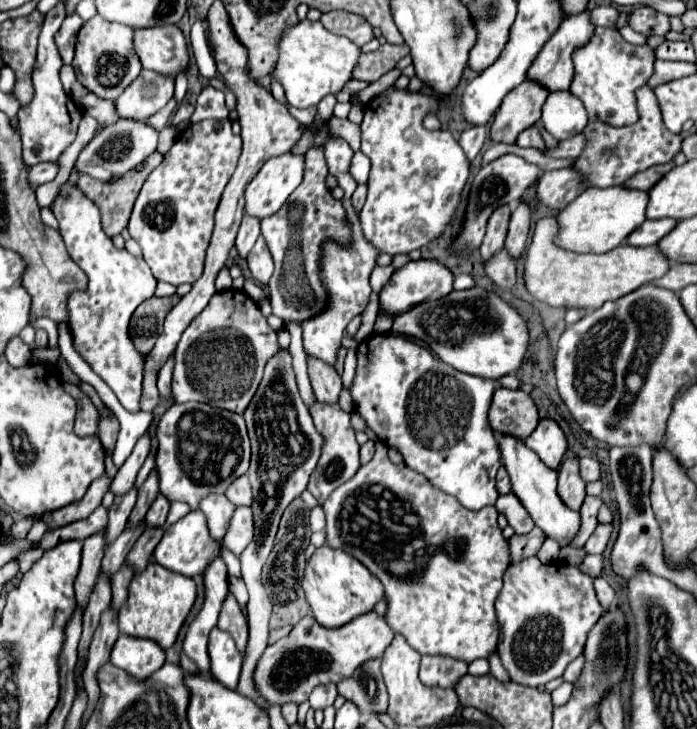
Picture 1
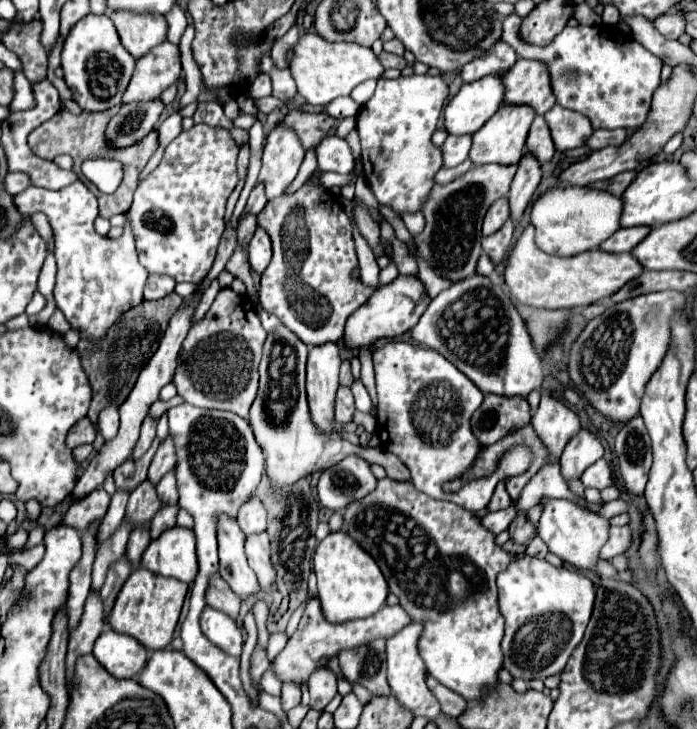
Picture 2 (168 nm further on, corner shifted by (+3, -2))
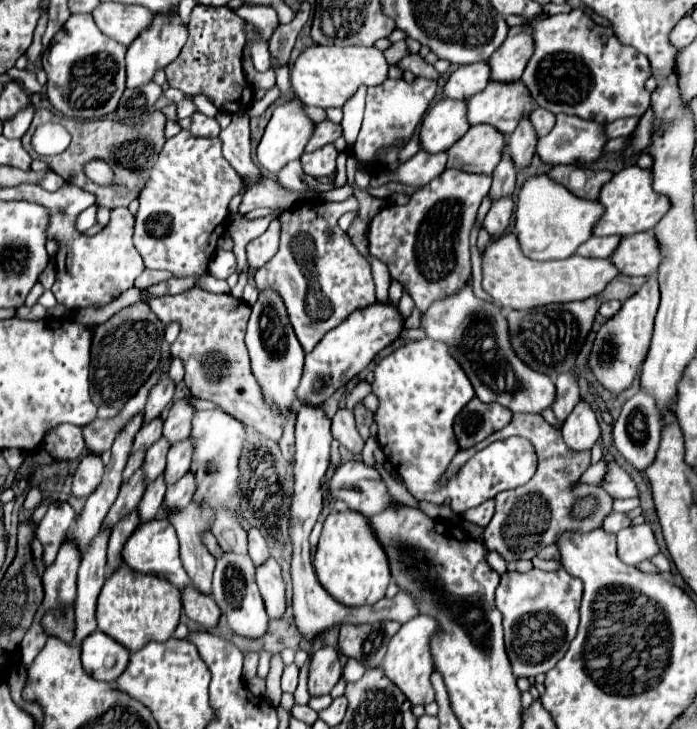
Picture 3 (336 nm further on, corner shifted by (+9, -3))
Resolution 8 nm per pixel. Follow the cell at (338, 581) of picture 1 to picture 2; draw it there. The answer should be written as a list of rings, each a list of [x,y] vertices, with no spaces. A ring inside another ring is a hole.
[[[345,532],[329,534],[325,540],[319,542],[313,556],[313,570],[317,574],[321,612],[333,624],[359,620],[375,614],[385,604],[385,598],[389,594],[387,582],[375,560]]]

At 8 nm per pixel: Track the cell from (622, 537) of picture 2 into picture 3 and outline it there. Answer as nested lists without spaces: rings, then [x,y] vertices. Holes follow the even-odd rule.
[[[649,523],[633,525],[617,533],[617,555],[627,565],[639,565],[659,553],[653,529]]]

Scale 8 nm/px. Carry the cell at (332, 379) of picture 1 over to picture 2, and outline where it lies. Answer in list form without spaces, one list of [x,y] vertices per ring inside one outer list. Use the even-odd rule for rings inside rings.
[[[339,386],[337,402],[335,402],[335,420],[341,424],[347,424],[347,422],[351,422],[353,412],[355,412],[355,406],[353,406],[351,390],[345,386]]]

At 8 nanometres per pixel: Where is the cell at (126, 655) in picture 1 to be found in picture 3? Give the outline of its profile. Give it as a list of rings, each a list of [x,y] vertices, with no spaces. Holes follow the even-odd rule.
[[[103,631],[87,635],[81,643],[83,669],[97,681],[113,683],[127,669],[127,659],[129,651],[109,635],[103,635]]]

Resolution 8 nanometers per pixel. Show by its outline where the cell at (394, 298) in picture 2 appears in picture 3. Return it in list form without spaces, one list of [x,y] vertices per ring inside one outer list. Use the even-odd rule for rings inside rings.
[[[375,303],[351,313],[349,319],[335,327],[335,331],[329,331],[319,341],[319,345],[315,345],[315,349],[305,355],[303,379],[299,383],[299,391],[295,391],[297,401],[323,405],[337,389],[345,387],[347,381],[359,375],[381,349],[391,345],[399,337],[401,329],[403,319],[399,317],[397,307],[393,307],[391,303]]]

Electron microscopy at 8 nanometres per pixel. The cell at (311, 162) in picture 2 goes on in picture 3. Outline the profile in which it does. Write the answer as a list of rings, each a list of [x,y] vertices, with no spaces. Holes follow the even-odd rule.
[[[235,213],[235,215],[231,217],[229,235],[231,235],[233,243],[235,243],[233,253],[237,255],[237,263],[239,263],[237,273],[241,273],[243,267],[247,265],[247,257],[245,257],[245,247],[247,247],[247,243],[253,241],[255,237],[259,237],[259,235],[267,229],[267,225],[271,223],[271,219],[273,219],[273,215],[251,221],[251,219],[245,219],[241,213]]]

